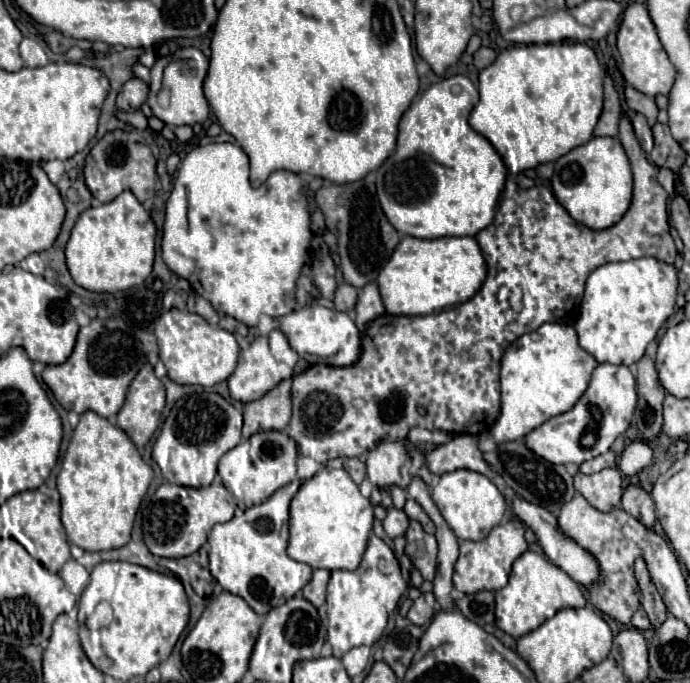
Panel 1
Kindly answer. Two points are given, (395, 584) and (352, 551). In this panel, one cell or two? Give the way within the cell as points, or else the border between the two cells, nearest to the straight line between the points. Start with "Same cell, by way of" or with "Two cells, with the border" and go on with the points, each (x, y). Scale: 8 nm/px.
Two cells, with the border (331, 571), (354, 571), (356, 568), (358, 568), (360, 562), (362, 561), (363, 555), (365, 554), (369, 537), (371, 536), (371, 533), (373, 533)

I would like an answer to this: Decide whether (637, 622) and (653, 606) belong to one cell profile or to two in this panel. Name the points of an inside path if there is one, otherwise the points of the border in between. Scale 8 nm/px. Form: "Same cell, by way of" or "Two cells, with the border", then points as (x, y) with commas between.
Two cells, with the border (641, 609), (644, 609), (644, 612), (646, 612), (646, 614), (648, 615), (648, 618), (650, 619), (652, 625), (652, 631)

